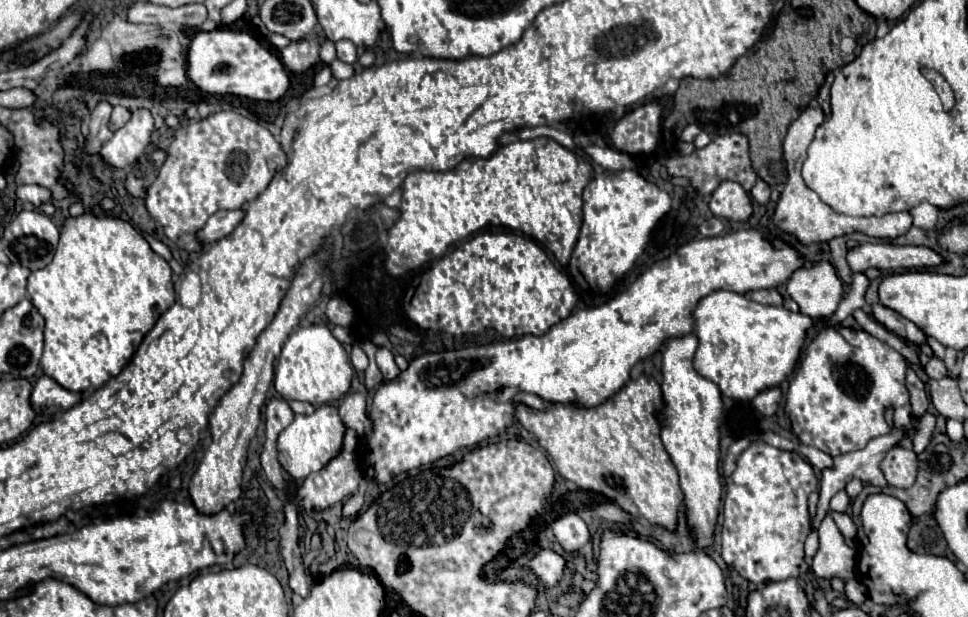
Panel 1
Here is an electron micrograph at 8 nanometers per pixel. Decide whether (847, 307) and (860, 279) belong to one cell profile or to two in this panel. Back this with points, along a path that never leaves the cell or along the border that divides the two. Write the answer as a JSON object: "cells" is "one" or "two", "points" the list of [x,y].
{"cells":"one","points":[[855,293]]}

